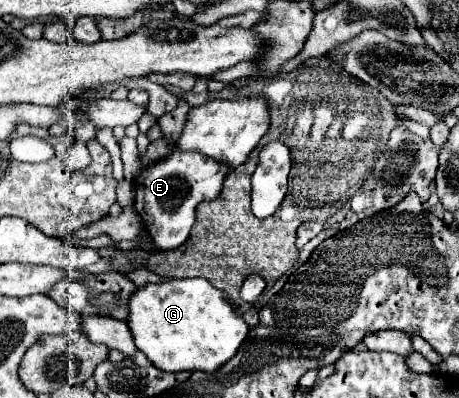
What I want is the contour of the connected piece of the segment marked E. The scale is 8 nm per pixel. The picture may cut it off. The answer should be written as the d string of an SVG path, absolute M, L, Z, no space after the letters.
M174 150L168 158L150 164L136 176L134 208L160 250L174 250L188 240L196 218L196 206L206 198L216 198L220 194L226 174L228 168L222 168L222 164L216 164L200 152Z

